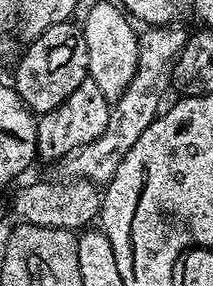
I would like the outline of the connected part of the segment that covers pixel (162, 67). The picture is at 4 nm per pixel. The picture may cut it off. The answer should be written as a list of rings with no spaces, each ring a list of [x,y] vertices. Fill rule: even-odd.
[[[149,27],[144,30],[146,33],[140,34],[137,42],[137,73],[133,76],[132,83],[121,94],[115,108],[110,112],[107,131],[103,131],[99,139],[67,154],[60,162],[59,168],[66,173],[66,178],[85,178],[94,183],[108,183],[115,175],[119,163],[123,163],[127,151],[135,147],[135,139],[139,139],[139,135],[143,135],[146,127],[153,122],[154,110],[145,109],[149,105],[149,96],[164,81],[166,84],[167,74],[187,40],[186,30],[173,28],[177,27]]]

